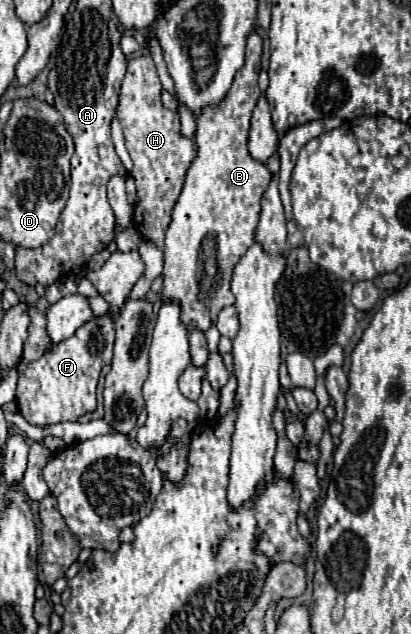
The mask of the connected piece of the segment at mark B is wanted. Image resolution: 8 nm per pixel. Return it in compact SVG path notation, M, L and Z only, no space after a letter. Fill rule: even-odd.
M250 32L246 42L246 62L236 72L230 92L222 98L218 108L206 108L202 116L196 116L196 158L192 160L186 182L180 198L176 200L172 222L166 232L164 244L164 288L162 298L174 298L182 306L182 322L188 328L208 330L212 320L224 306L234 304L234 296L230 292L230 278L236 262L244 256L244 252L254 242L254 230L258 226L260 216L260 200L264 190L270 184L270 170L266 164L258 164L248 152L248 132L250 132L250 116L256 106L258 96L262 94L258 88L258 72L260 72L260 56L262 56L262 38L256 32Z

